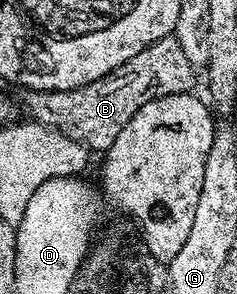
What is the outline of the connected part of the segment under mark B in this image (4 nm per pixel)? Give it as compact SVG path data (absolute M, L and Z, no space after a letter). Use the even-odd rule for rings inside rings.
M175 37L159 39L142 49L142 53L134 53L134 57L118 65L118 69L106 73L106 77L90 81L90 85L65 91L25 90L24 107L28 110L29 120L61 131L66 137L87 147L89 152L103 153L114 145L114 137L130 125L130 117L134 117L142 105L150 105L150 101L158 97L191 92L195 88L192 86L196 83L196 71Z

